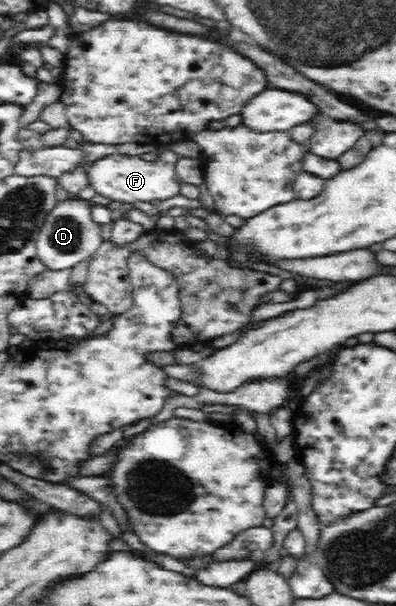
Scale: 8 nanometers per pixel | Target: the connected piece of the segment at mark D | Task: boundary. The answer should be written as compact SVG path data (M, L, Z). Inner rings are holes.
M77 197L58 201L55 208L49 211L38 234L36 247L43 264L51 270L64 270L94 255L103 241L101 225L91 219L91 204Z

